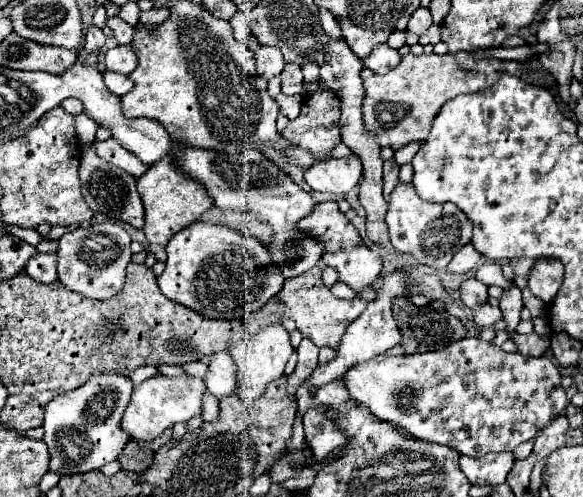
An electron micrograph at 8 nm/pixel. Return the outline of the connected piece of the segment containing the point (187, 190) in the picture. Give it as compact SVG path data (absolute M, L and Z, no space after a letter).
M170 157L160 159L138 181L138 193L142 197L144 211L146 211L142 231L148 241L148 253L152 253L156 261L166 261L164 249L172 235L176 235L178 231L182 231L182 227L188 227L190 223L200 219L200 215L212 207L212 199L208 197L204 187L188 179L186 175L180 175L180 171L172 165L174 163Z

